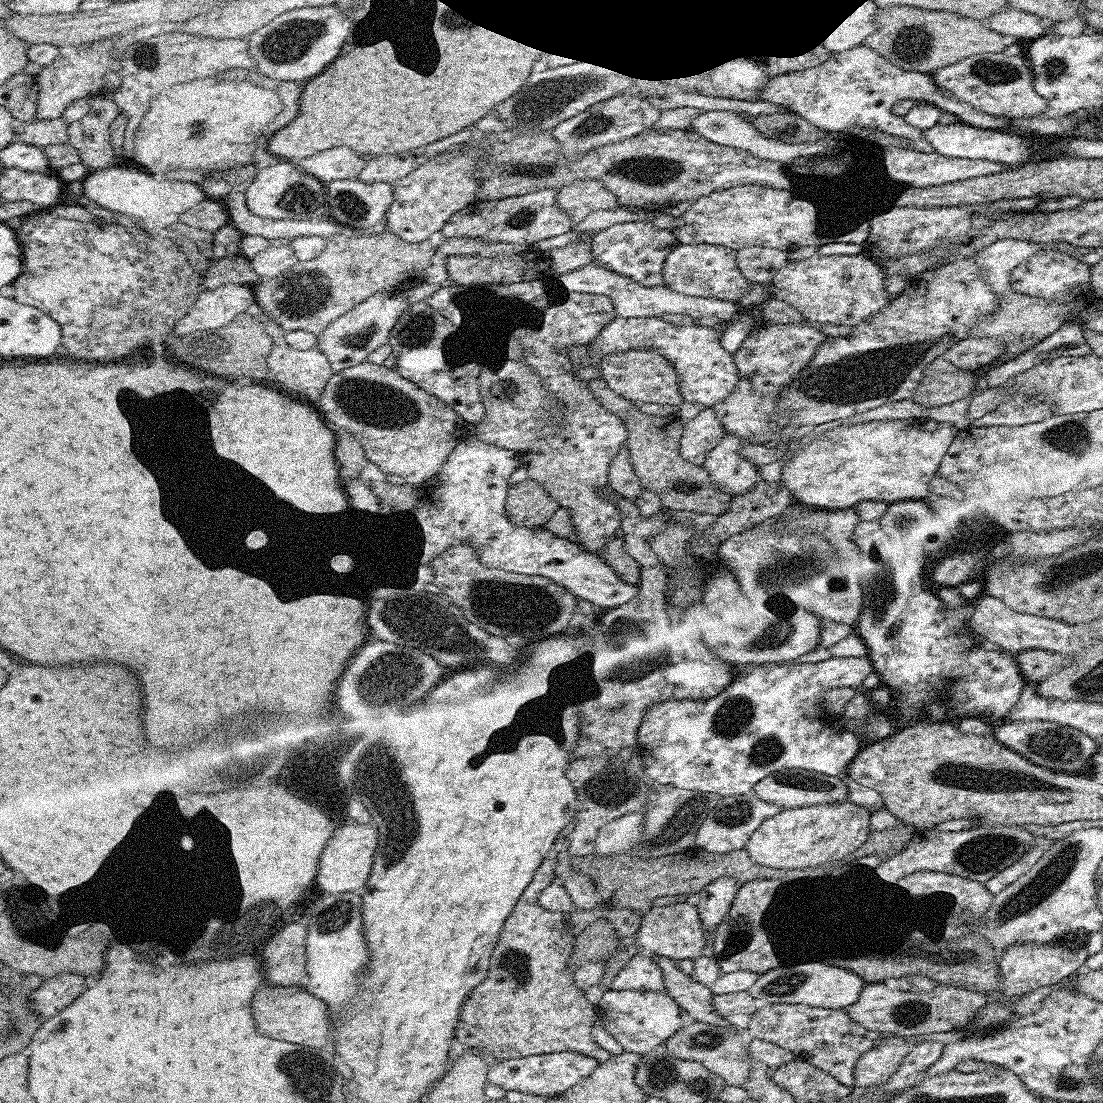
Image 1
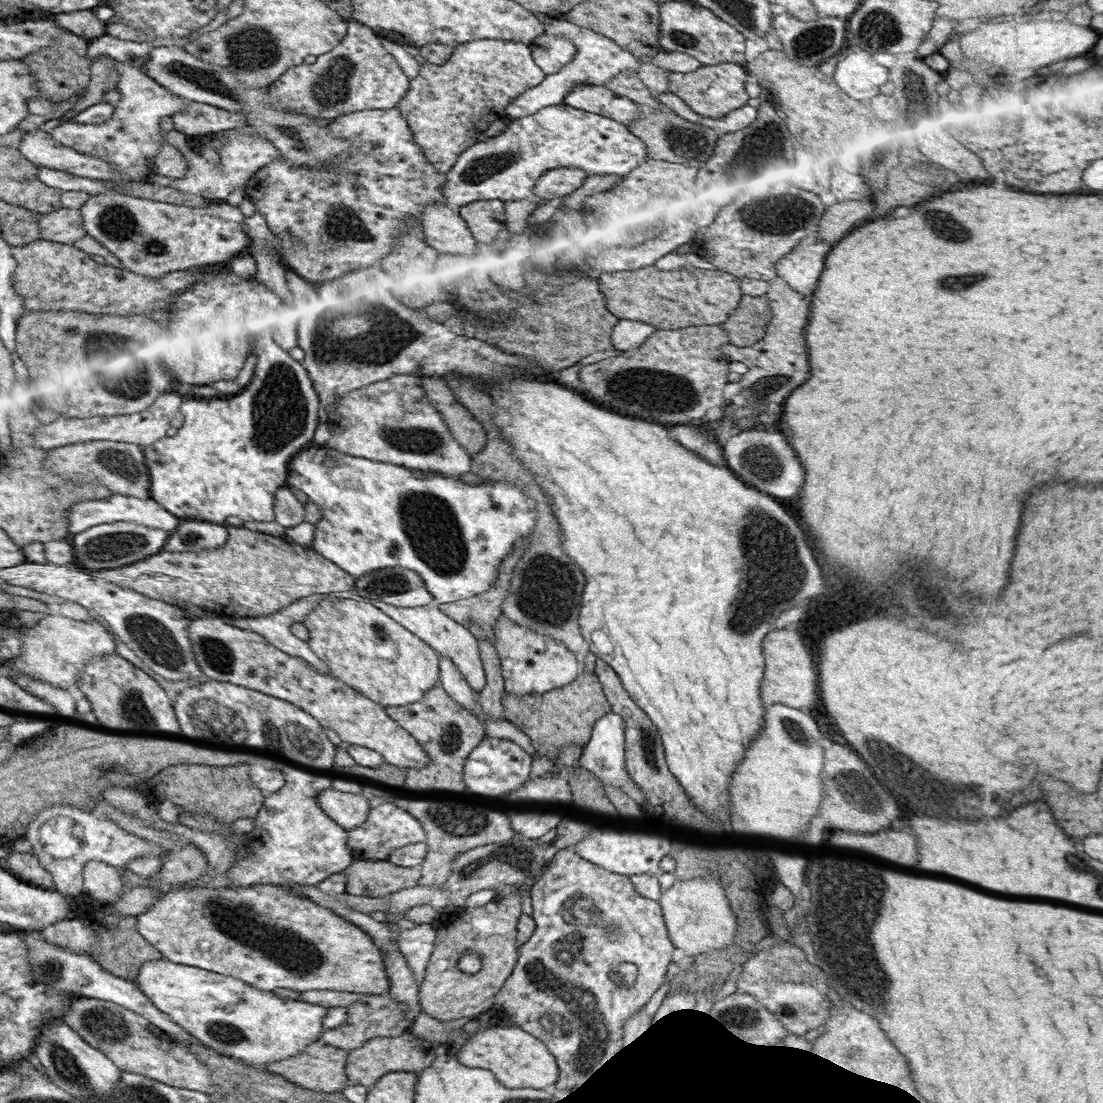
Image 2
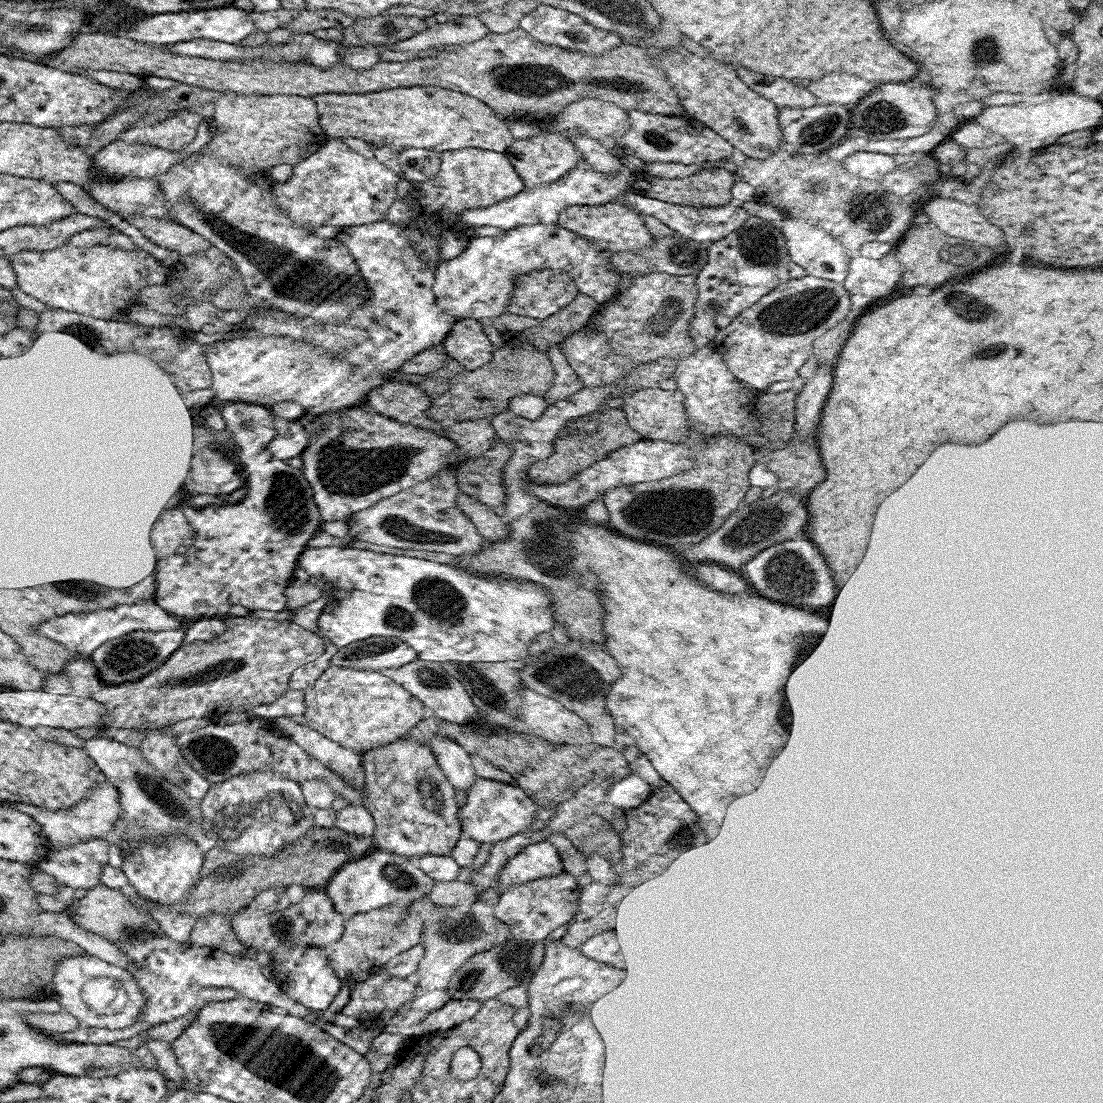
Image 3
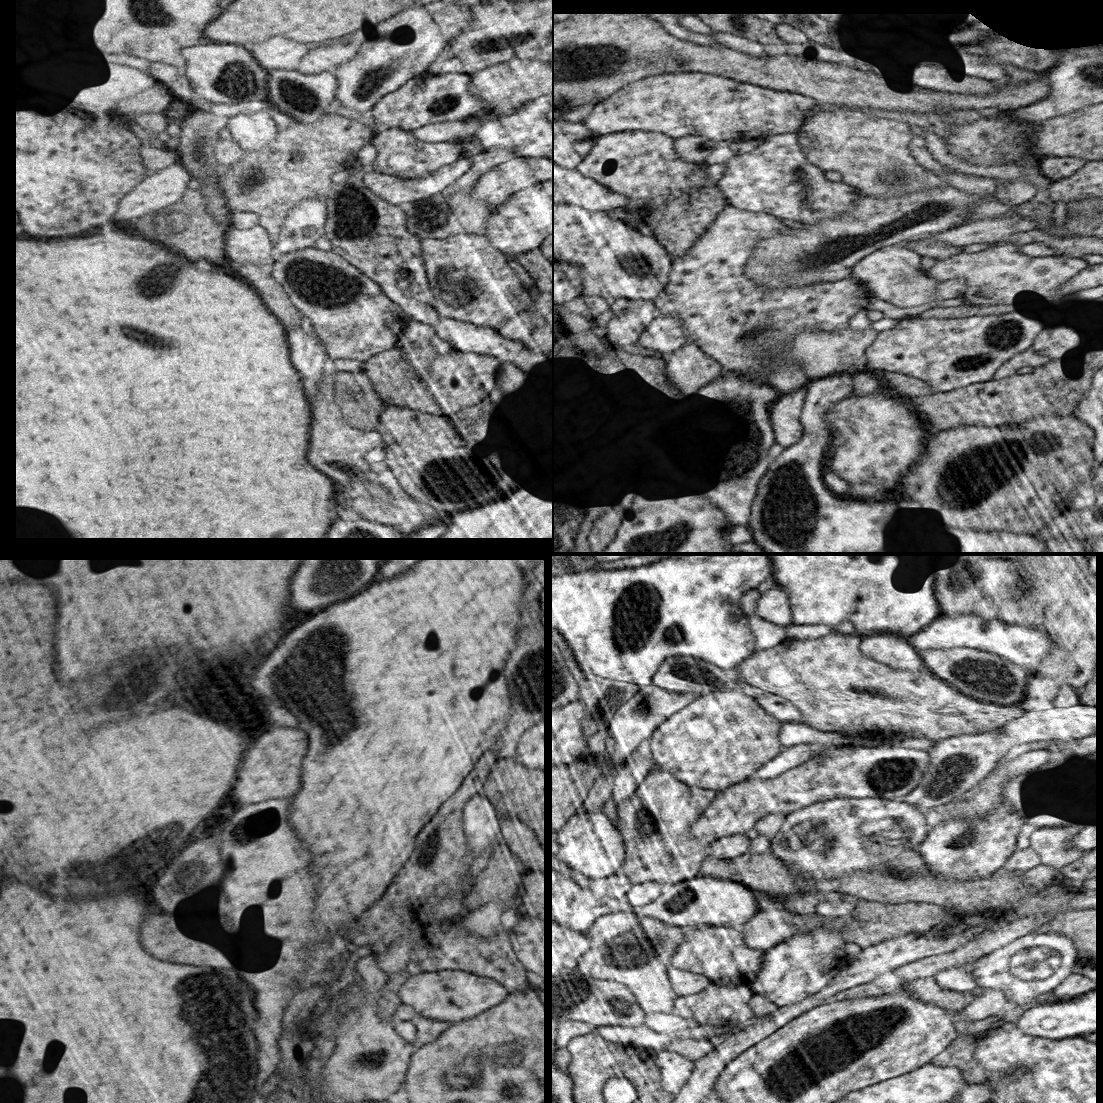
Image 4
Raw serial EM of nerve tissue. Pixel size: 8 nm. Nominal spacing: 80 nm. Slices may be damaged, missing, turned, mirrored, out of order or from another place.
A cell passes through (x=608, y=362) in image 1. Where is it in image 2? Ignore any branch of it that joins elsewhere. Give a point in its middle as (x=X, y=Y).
(x=556, y=183)

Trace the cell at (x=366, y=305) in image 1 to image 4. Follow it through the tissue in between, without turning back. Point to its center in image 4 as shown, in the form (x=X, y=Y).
(x=306, y=225)

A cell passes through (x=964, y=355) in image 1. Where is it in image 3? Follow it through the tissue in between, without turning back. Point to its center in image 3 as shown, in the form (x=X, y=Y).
(x=167, y=234)

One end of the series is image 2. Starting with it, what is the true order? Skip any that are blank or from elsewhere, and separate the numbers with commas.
2, 4, 3, 1

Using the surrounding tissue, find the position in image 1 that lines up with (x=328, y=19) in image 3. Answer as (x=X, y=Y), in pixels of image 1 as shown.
(x=862, y=129)

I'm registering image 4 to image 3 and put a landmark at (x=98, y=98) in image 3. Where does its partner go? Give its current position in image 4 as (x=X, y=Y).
(x=1031, y=135)

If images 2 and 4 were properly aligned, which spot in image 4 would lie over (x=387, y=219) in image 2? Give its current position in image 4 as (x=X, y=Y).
(x=728, y=320)

